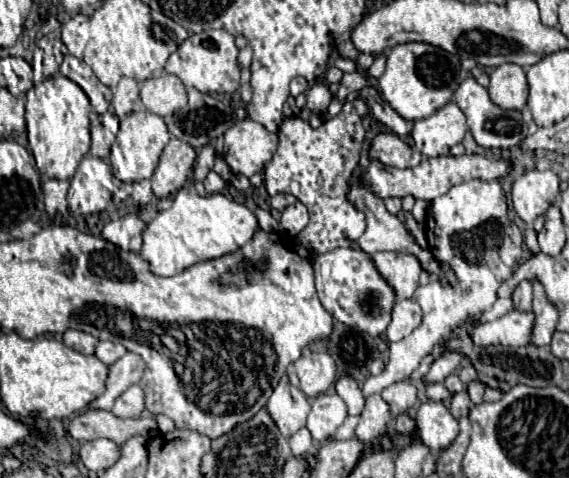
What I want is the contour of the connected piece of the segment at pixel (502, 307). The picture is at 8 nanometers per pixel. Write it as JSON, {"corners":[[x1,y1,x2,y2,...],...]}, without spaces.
{"corners":[[498,299,488,313,482,313,478,317,478,324,484,324,488,321,492,321,492,319,498,319,498,317,502,317,504,313,508,313,508,311,512,311,512,309,514,309,512,299]]}

